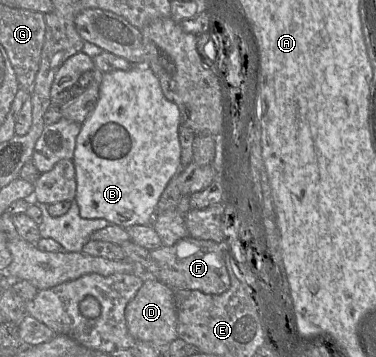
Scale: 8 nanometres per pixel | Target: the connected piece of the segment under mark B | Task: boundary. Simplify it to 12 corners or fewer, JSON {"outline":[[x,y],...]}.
{"outline":[[149,67],[101,74],[73,157],[81,217],[152,224],[182,168]]}

